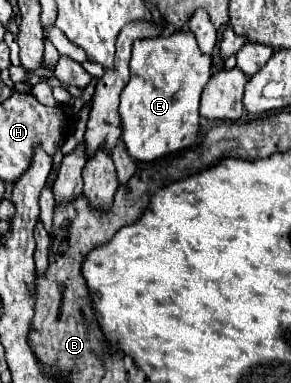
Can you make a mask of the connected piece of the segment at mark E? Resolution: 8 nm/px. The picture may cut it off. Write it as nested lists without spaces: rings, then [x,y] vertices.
[[[190,31],[168,37],[140,39],[132,47],[130,81],[120,97],[122,141],[134,161],[150,163],[192,147],[200,129],[200,95],[210,77],[210,57],[204,55]]]

